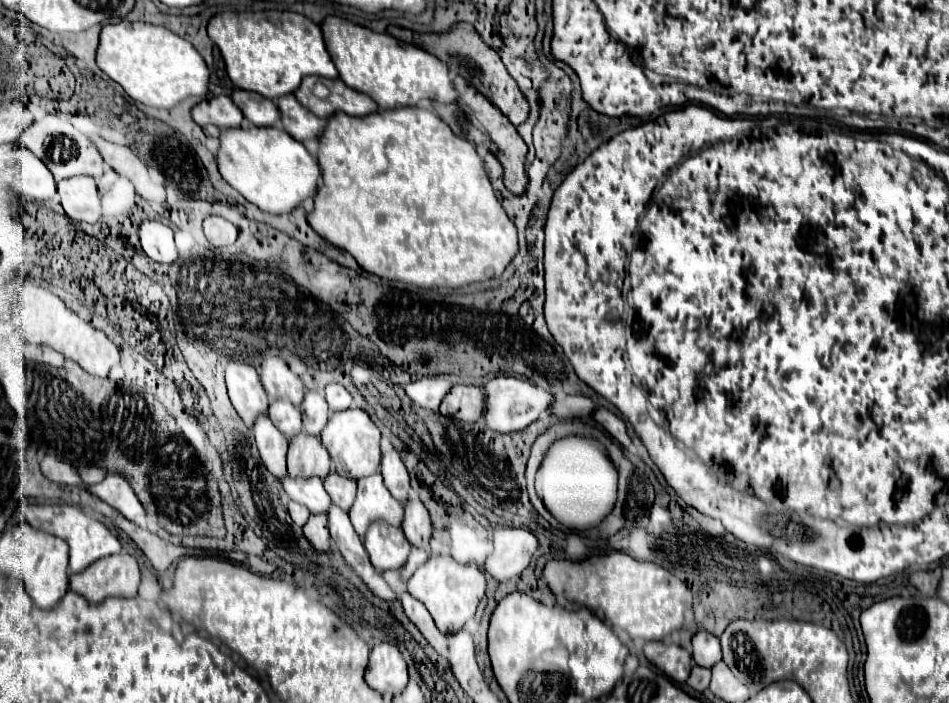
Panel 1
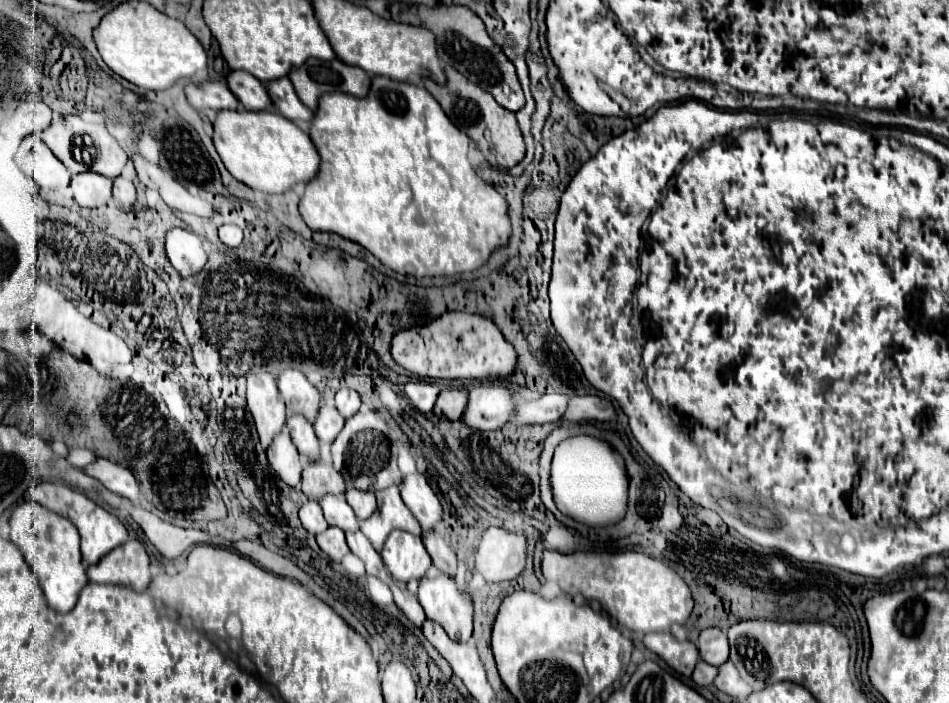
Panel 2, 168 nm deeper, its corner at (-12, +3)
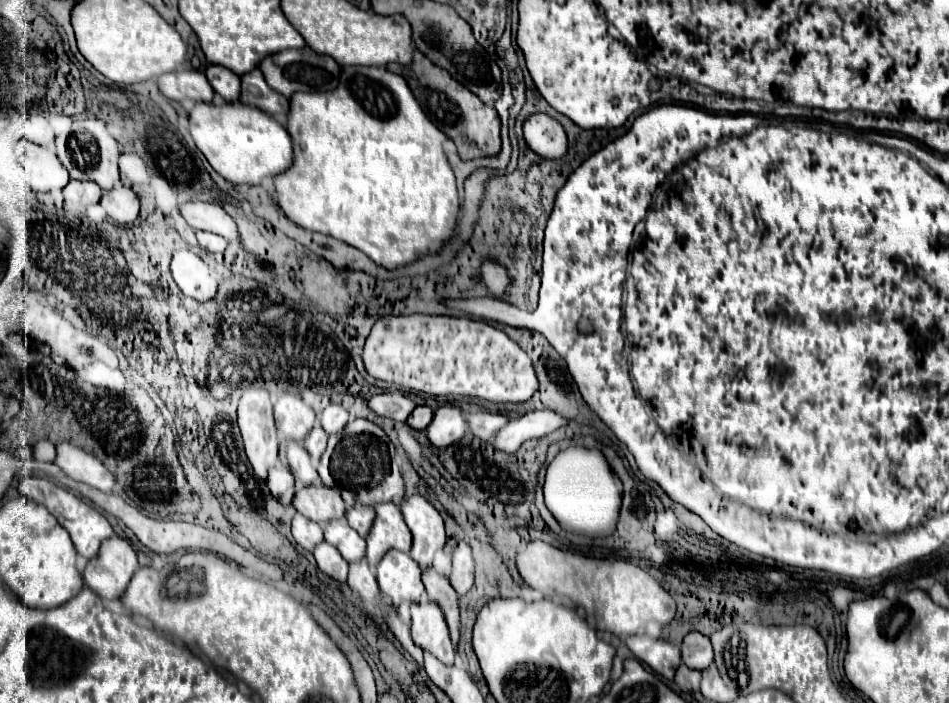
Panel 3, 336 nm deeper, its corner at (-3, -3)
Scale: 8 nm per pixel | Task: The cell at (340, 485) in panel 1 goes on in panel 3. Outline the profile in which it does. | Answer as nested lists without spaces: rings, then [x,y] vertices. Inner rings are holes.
[[[354,505],[348,509],[346,513],[346,521],[352,529],[358,531],[358,535],[366,537],[370,533],[370,527],[374,523],[374,507],[362,507],[362,505]]]

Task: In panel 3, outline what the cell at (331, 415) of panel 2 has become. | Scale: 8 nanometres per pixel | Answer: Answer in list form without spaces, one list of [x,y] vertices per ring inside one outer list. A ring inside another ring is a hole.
[[[316,423],[314,429],[310,431],[310,435],[304,439],[304,447],[306,447],[306,451],[310,453],[310,457],[312,457],[314,463],[320,461],[324,449],[326,449],[326,439],[328,439],[328,435],[322,431],[322,427],[320,427],[318,423]]]

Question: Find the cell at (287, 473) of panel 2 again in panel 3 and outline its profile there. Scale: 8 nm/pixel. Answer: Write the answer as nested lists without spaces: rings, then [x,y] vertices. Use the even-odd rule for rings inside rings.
[[[286,467],[270,469],[266,483],[268,483],[268,489],[276,501],[280,501],[282,505],[292,503],[292,499],[294,499],[294,477],[290,475],[290,471],[286,471]]]

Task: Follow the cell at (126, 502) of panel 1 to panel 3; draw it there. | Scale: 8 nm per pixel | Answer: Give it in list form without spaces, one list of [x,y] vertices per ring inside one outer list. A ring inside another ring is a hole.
[[[68,441],[56,443],[56,457],[52,463],[58,465],[72,481],[92,485],[104,493],[116,491],[114,475],[98,459],[94,459],[94,455],[76,445],[70,445]]]

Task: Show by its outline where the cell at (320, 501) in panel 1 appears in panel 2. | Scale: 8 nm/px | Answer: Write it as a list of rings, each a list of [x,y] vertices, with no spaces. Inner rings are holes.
[[[329,493],[327,497],[319,499],[319,505],[321,505],[323,515],[329,525],[337,525],[343,531],[357,531],[359,529],[359,521],[357,521],[353,509],[349,507],[349,503],[345,501],[345,497],[333,497]]]

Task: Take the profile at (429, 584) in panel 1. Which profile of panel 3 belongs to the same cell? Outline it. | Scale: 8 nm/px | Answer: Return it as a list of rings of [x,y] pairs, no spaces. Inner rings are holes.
[[[420,601],[412,605],[412,639],[420,649],[430,651],[442,663],[454,663],[456,651],[450,643],[444,615],[436,603]]]

